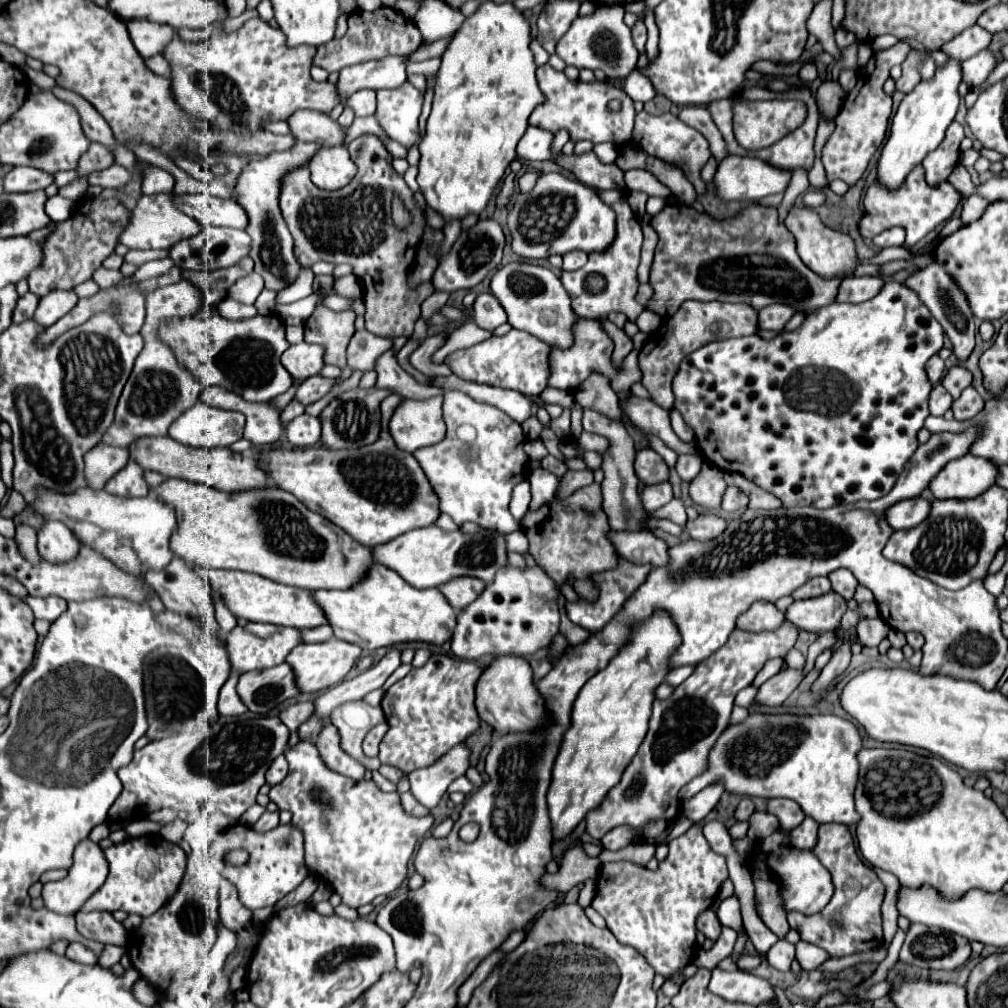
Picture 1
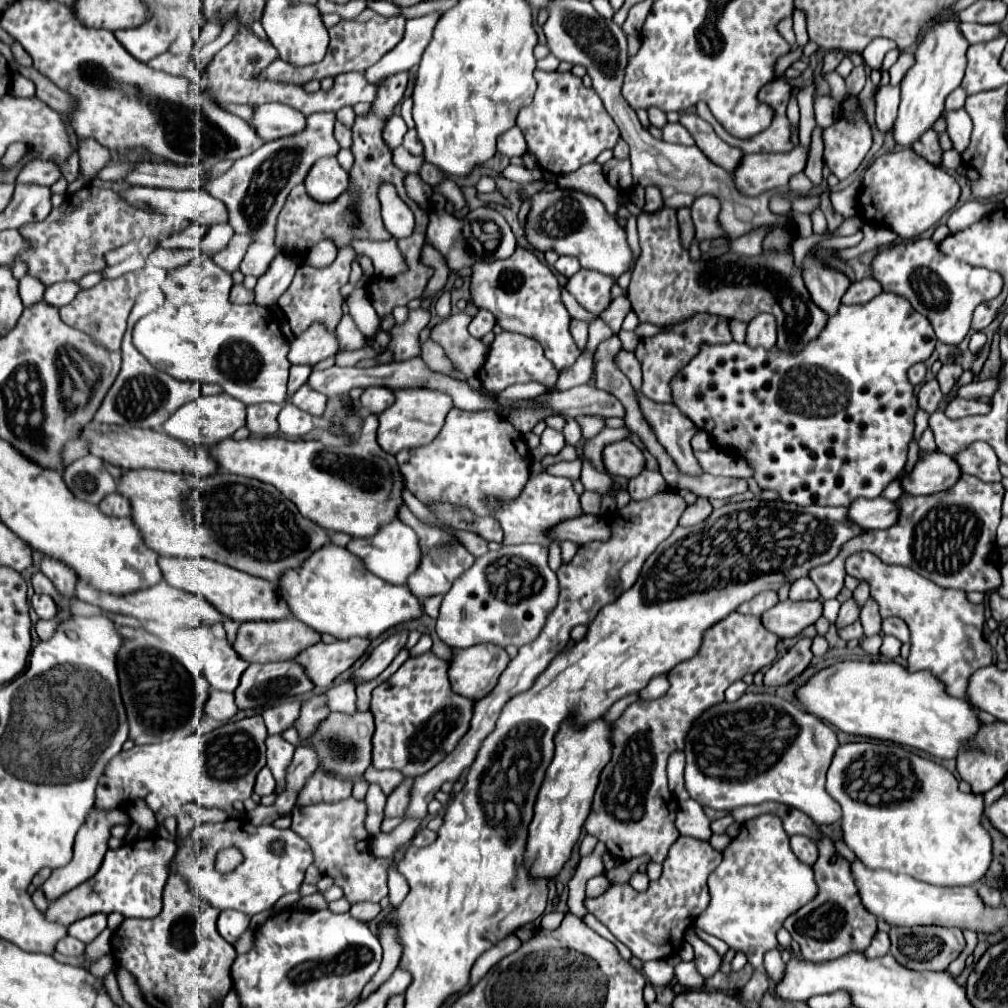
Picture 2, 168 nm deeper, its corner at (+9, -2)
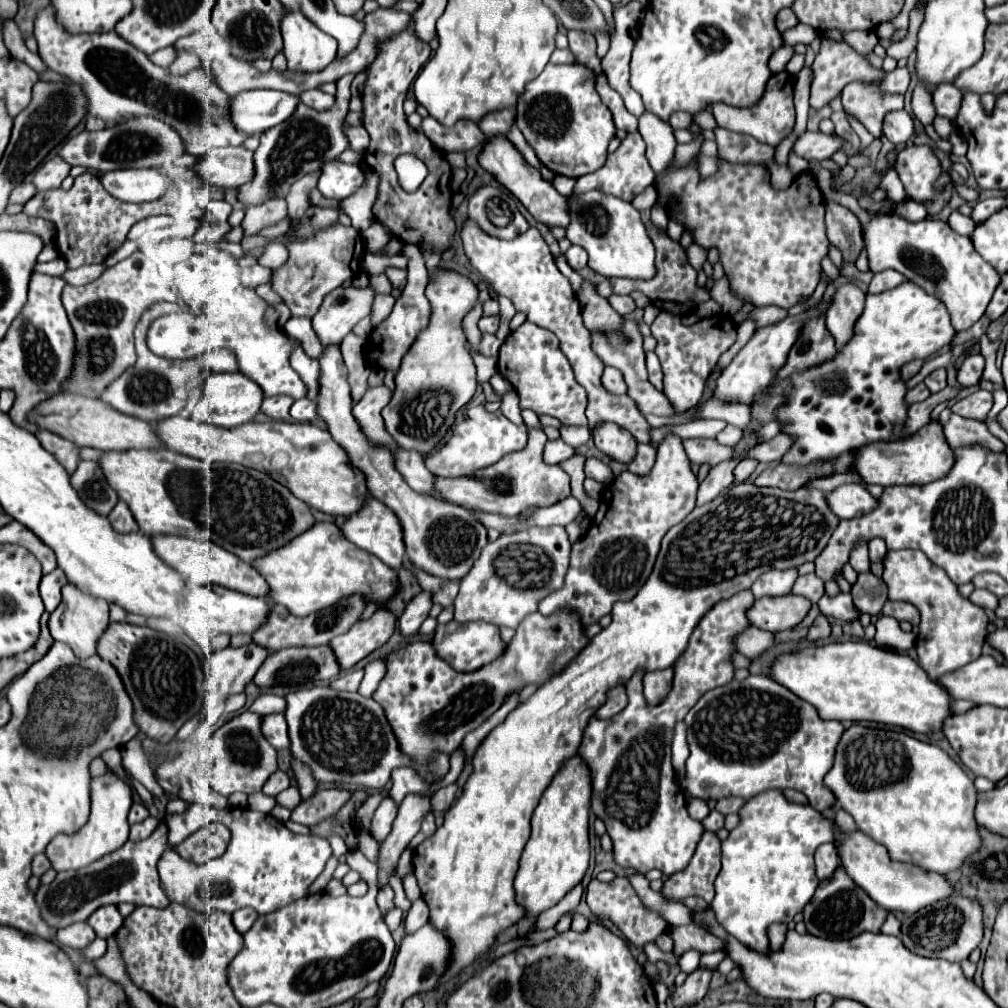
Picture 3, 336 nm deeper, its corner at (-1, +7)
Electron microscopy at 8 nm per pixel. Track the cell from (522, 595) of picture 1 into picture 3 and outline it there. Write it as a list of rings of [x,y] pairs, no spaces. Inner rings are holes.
[[[550,526],[548,530],[524,530],[520,534],[504,534],[494,542],[488,542],[474,562],[472,570],[460,580],[460,592],[454,600],[454,620],[456,622],[476,622],[484,620],[496,626],[518,628],[518,624],[532,612],[538,610],[538,604],[564,586],[564,578],[568,572],[570,558],[570,542],[568,534],[562,526]]]

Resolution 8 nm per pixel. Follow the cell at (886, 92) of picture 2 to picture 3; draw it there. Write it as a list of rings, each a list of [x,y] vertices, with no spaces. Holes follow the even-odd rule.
[[[894,110],[894,112],[888,112],[886,118],[884,118],[884,128],[882,128],[884,136],[894,142],[894,146],[898,144],[906,144],[912,134],[914,134],[914,124],[912,124],[912,118],[908,112],[902,112],[902,110]]]

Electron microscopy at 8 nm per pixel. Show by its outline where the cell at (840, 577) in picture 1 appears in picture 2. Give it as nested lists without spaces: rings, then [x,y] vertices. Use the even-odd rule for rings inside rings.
[[[960,475],[958,483],[948,491],[926,495],[926,497],[910,497],[902,495],[894,503],[900,511],[898,523],[888,529],[864,531],[850,539],[850,543],[842,545],[842,551],[832,563],[822,567],[814,567],[808,577],[820,591],[820,597],[834,599],[844,587],[844,561],[846,555],[856,551],[870,551],[878,555],[882,561],[892,565],[904,565],[926,579],[934,581],[940,587],[960,589],[960,591],[992,591],[1002,585],[1000,567],[994,563],[996,551],[996,527],[1002,517],[1002,483],[984,483],[974,475]]]

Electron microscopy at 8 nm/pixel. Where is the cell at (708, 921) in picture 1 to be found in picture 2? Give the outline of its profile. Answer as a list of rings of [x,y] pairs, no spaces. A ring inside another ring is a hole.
[[[692,929],[686,931],[686,941],[694,947],[694,965],[698,969],[698,973],[704,977],[704,979],[710,979],[718,967],[720,967],[720,955],[710,947],[706,945],[704,941],[700,941]]]

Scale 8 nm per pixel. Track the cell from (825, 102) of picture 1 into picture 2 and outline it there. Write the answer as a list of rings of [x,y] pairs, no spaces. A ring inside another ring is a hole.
[[[816,127],[812,133],[812,145],[810,145],[810,155],[808,155],[808,163],[804,173],[808,175],[808,179],[814,183],[814,187],[818,187],[824,177],[822,177],[822,151],[824,151],[824,143],[822,143],[822,129]]]

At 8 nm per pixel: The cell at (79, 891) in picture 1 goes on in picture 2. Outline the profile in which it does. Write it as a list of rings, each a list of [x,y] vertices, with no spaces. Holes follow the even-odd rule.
[[[92,807],[90,809],[90,815],[86,817],[86,823],[80,827],[78,835],[76,835],[76,841],[74,841],[74,857],[72,861],[66,865],[66,867],[58,867],[58,869],[52,869],[52,875],[48,877],[48,881],[42,885],[42,891],[46,893],[46,897],[50,901],[58,899],[60,895],[64,895],[66,891],[70,891],[72,887],[84,883],[86,879],[90,879],[98,867],[102,865],[102,859],[104,859],[104,853],[108,851],[108,839],[110,839],[110,829],[118,823],[130,823],[128,815],[124,811],[98,811],[98,807]]]

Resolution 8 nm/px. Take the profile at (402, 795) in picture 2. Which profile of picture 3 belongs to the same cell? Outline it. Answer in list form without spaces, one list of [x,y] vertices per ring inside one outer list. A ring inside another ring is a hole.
[[[384,798],[382,804],[378,806],[374,818],[372,818],[372,828],[370,828],[372,836],[374,836],[378,842],[382,842],[382,840],[388,836],[396,814],[398,814],[398,804],[396,804],[392,798]]]

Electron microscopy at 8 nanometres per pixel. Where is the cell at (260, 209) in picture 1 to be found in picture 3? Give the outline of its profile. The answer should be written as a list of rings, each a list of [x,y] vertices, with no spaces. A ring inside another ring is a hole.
[[[346,74],[336,82],[336,104],[330,110],[316,112],[308,106],[298,106],[288,122],[282,122],[260,136],[260,146],[254,152],[254,178],[238,186],[238,202],[244,206],[258,206],[270,198],[286,198],[294,182],[316,172],[322,162],[336,160],[348,148],[342,124],[348,114],[352,78],[354,74]]]

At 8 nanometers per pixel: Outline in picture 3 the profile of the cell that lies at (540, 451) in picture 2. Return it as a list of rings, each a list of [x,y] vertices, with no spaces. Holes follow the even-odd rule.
[[[562,438],[548,440],[546,442],[546,448],[544,448],[544,462],[558,464],[558,462],[570,458],[572,454],[574,454],[574,448],[570,444],[566,444]]]

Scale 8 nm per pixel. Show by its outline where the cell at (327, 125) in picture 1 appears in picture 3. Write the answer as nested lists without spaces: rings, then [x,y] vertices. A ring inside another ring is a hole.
[[[278,90],[242,92],[232,98],[232,122],[246,134],[262,134],[288,120],[298,104],[298,96]]]

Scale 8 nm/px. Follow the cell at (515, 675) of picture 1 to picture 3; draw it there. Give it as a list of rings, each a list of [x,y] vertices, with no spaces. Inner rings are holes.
[[[450,620],[444,626],[436,628],[434,636],[434,648],[444,658],[448,664],[452,664],[458,672],[474,672],[480,670],[482,666],[494,662],[504,654],[506,642],[500,638],[500,628],[492,626],[488,622],[470,622],[470,624],[458,624],[456,620]]]

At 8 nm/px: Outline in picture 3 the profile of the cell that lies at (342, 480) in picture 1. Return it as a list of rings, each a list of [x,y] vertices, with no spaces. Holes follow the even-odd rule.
[[[172,416],[156,426],[160,430],[160,438],[164,438],[166,448],[212,464],[236,462],[242,466],[262,468],[280,484],[288,486],[292,494],[304,500],[310,508],[332,516],[348,518],[360,512],[370,496],[364,472],[350,462],[344,448],[334,442],[328,430],[314,424],[248,422],[238,428],[222,430],[220,426],[208,426],[204,422]]]

